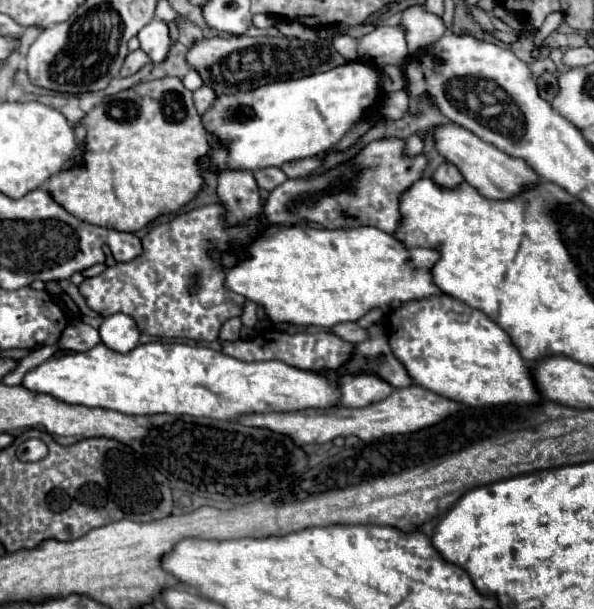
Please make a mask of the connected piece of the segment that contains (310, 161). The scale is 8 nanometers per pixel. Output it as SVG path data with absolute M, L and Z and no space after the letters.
M308 157L308 159L284 163L282 169L290 179L298 179L298 177L308 177L308 175L316 173L322 165L324 165L324 157Z

